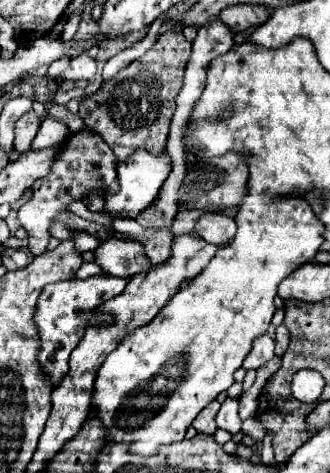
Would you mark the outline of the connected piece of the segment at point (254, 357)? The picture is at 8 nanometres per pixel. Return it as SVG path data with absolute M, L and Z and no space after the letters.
M267 334L265 336L259 336L253 342L253 348L251 348L251 352L247 354L247 358L243 362L243 368L245 370L257 370L259 366L263 366L267 360L271 360L275 356L273 348L275 348L273 338L269 338Z

